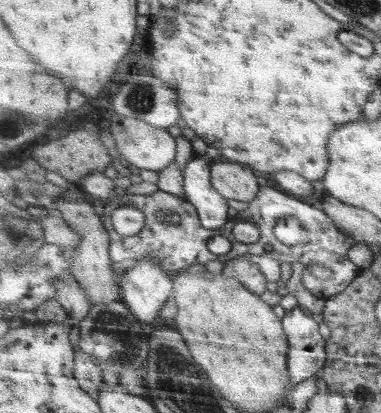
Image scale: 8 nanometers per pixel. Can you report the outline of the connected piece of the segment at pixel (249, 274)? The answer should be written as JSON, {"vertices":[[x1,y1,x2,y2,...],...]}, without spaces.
{"vertices":[[241,256,227,262,222,273,224,277,238,279,252,293,262,295,268,292,268,277,263,272,261,265,253,262,248,256]]}

